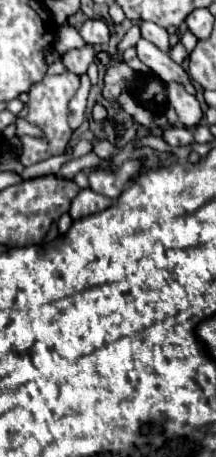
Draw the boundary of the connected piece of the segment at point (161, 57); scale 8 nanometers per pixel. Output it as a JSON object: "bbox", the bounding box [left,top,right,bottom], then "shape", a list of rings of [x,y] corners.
{"bbox":[135,38,195,94],"shape":[[[139,38],[139,42],[135,44],[135,50],[137,50],[137,56],[139,60],[157,76],[161,78],[163,82],[179,82],[181,86],[185,86],[185,90],[189,94],[195,94],[195,86],[189,78],[189,74],[183,70],[181,64],[173,62],[171,56],[167,52],[161,52],[155,44],[147,42],[145,38]]]}

